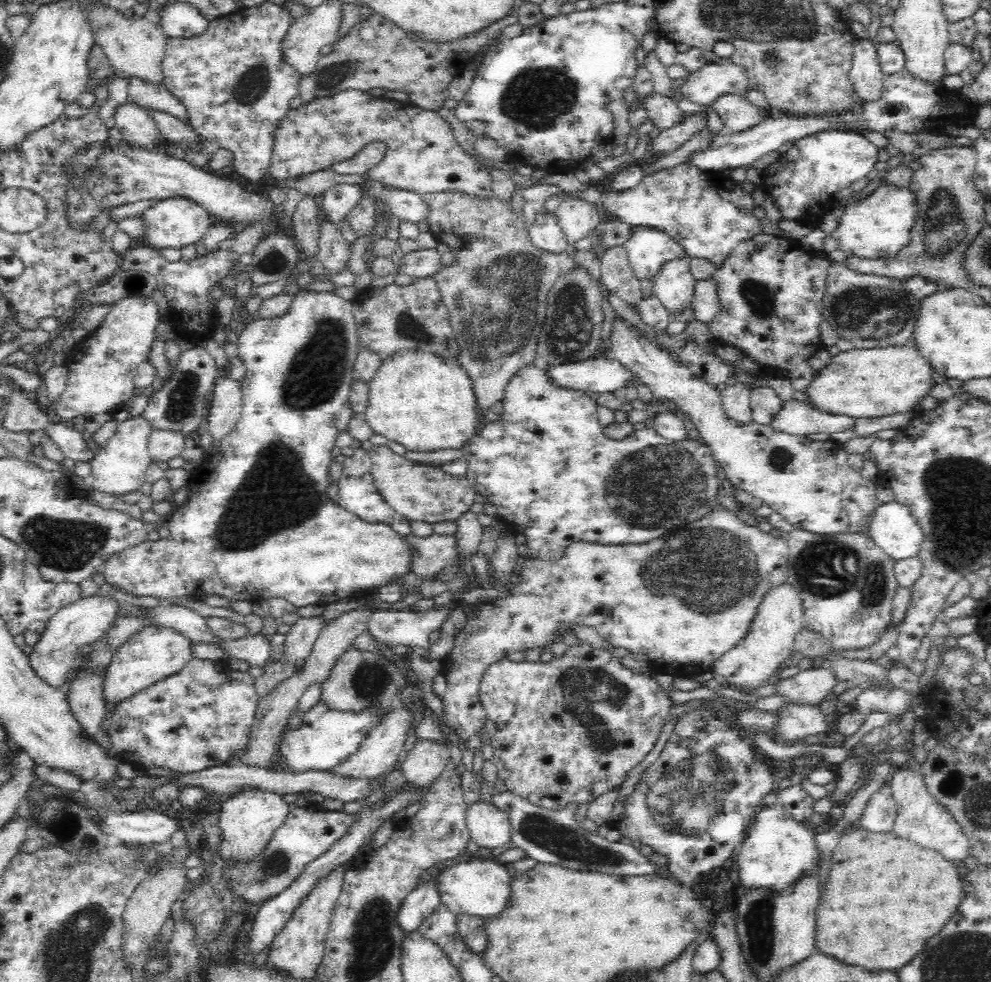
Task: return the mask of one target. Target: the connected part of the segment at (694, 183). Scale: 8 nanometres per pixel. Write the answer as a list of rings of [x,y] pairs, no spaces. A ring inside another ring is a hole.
[[[682,163],[646,175],[634,188],[624,192],[602,192],[590,183],[588,188],[582,192],[564,191],[564,194],[565,199],[576,197],[578,200],[594,205],[597,210],[604,208],[612,218],[617,218],[632,228],[642,226],[665,232],[684,247],[686,256],[705,258],[707,261],[712,261],[717,269],[730,256],[734,247],[737,247],[742,241],[749,241],[750,238],[762,233],[759,219],[754,216],[756,202],[742,190],[738,181],[734,181],[730,175],[726,175],[722,171],[704,171],[690,163]]]

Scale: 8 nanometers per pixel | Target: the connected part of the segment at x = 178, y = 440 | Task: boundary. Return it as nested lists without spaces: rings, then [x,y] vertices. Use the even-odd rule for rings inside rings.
[[[152,430],[147,447],[154,462],[168,462],[182,454],[186,436],[177,430]]]

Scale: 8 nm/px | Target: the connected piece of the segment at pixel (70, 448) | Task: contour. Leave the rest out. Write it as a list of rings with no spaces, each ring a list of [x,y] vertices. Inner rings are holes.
[[[52,420],[45,434],[57,444],[66,458],[72,458],[74,462],[91,462],[94,458],[95,446],[82,437],[82,433],[63,425],[62,422]]]

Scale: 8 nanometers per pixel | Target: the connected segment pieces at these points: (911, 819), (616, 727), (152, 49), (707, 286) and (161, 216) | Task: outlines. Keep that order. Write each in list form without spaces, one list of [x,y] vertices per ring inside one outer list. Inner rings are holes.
[[[896,768],[887,779],[894,800],[897,804],[897,817],[894,821],[893,831],[910,842],[932,848],[940,852],[946,860],[961,863],[970,856],[970,845],[966,835],[962,832],[957,820],[928,792],[923,775],[919,772]]]
[[[583,641],[580,644],[568,646],[562,656],[554,657],[551,662],[514,662],[503,658],[494,662],[494,664],[490,664],[480,676],[479,700],[488,720],[492,720],[495,724],[496,733],[491,738],[491,746],[493,747],[491,761],[498,768],[498,779],[502,778],[506,783],[506,790],[540,808],[562,810],[568,805],[574,804],[576,805],[574,821],[581,824],[587,818],[586,809],[590,802],[594,802],[598,796],[602,796],[605,792],[616,790],[624,782],[626,774],[632,768],[636,768],[646,758],[646,754],[654,748],[654,744],[656,744],[656,740],[661,733],[660,730],[669,722],[670,710],[674,706],[672,700],[670,700],[670,692],[662,690],[656,683],[656,679],[647,677],[642,673],[634,673],[632,669],[622,665],[620,658],[612,656],[608,650],[600,650],[600,648],[595,648]]]
[[[98,5],[87,16],[91,22],[95,44],[99,45],[108,57],[113,68],[125,72],[130,78],[136,78],[153,86],[166,88],[164,73],[162,73],[162,61],[166,50],[167,34],[148,20],[148,18],[128,18],[114,7]]]
[[[713,278],[697,281],[694,287],[691,310],[698,322],[708,324],[721,311],[717,282]]]
[[[172,197],[158,200],[150,205],[140,217],[145,226],[145,235],[140,237],[152,248],[176,248],[181,249],[187,244],[194,244],[201,240],[208,232],[208,228],[214,221],[204,206],[186,198]]]

